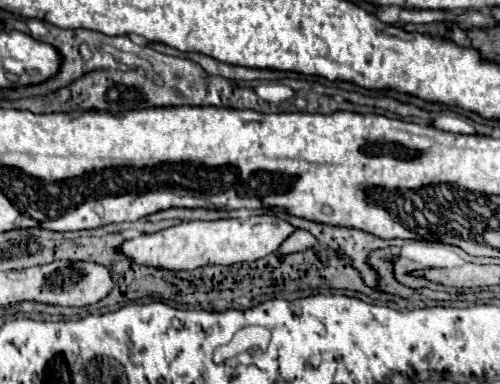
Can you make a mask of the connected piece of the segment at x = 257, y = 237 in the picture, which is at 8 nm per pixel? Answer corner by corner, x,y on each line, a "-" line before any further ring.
251,216
241,220
215,220
215,222
181,222
177,226
159,230
155,234
141,234
133,240
123,242
117,250
127,256
131,262
151,268
177,270
195,270
211,264
237,264
237,262
255,262
267,254
273,254
279,244
295,228
277,218
277,216

